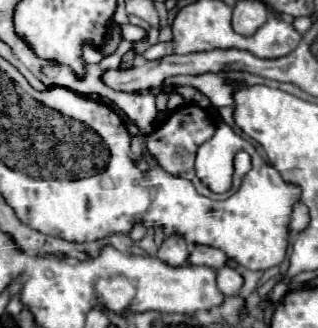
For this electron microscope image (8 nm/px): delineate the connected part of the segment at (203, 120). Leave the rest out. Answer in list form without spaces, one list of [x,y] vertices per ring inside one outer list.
[[[183,105],[183,107],[179,107],[177,111],[173,111],[171,119],[167,119],[165,125],[163,125],[159,131],[153,131],[153,133],[145,139],[145,141],[147,141],[145,147],[147,147],[147,151],[153,155],[153,159],[155,159],[165,171],[169,171],[171,175],[185,177],[185,179],[193,181],[195,189],[197,189],[201,195],[211,197],[211,199],[227,199],[229,195],[233,195],[233,193],[239,189],[239,183],[241,183],[241,179],[245,177],[245,173],[249,173],[249,169],[239,169],[239,171],[235,173],[235,183],[233,183],[233,187],[231,187],[227,193],[223,193],[223,195],[211,193],[211,191],[199,181],[199,177],[195,175],[193,161],[195,161],[197,147],[199,147],[201,143],[205,143],[213,133],[215,133],[215,123],[213,123],[213,119],[207,115],[205,109],[197,109],[197,107]]]

